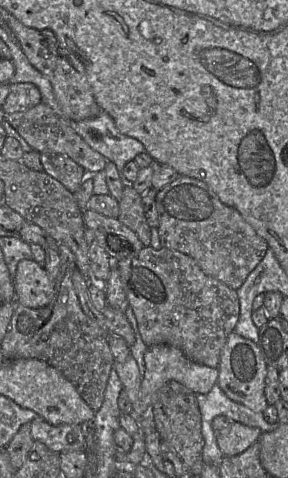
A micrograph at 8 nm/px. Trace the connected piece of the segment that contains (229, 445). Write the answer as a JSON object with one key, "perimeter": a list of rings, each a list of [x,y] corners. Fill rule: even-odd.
{"perimeter":[[[237,422],[215,432],[217,444],[226,457],[243,453],[259,441],[262,434],[262,431],[258,428],[248,427]]]}

